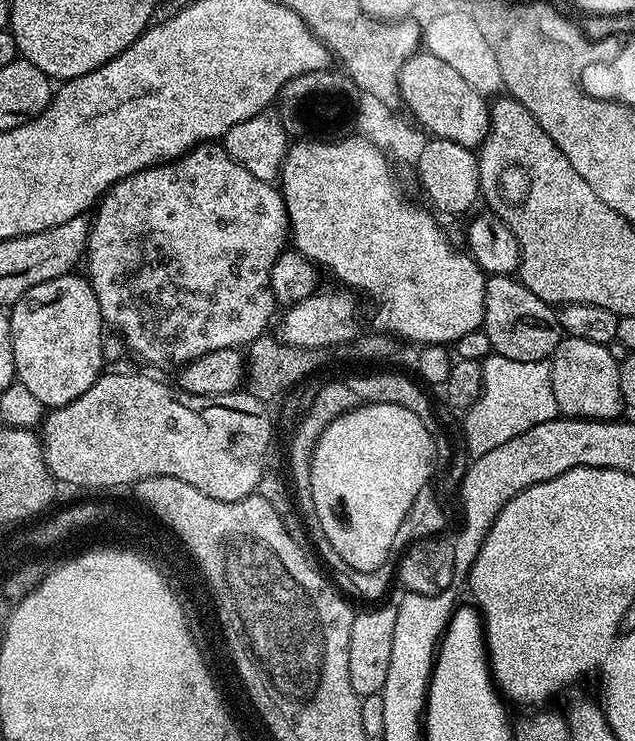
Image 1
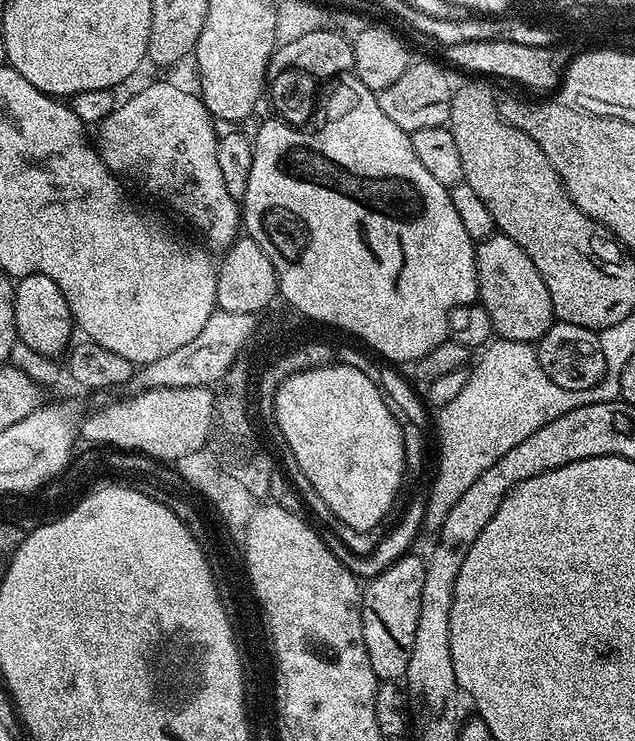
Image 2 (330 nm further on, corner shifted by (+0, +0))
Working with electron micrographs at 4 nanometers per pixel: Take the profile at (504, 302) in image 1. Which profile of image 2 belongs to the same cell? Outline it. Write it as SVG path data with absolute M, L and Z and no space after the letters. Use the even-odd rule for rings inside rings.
M493 234L487 240L479 241L476 244L476 277L480 287L479 303L483 304L486 314L490 314L493 333L499 339L532 344L539 342L553 326L550 290L546 290L546 282L542 282L542 274L538 274L538 270L534 270L534 262L530 262L530 258L526 258L526 250L522 250L522 246L518 246L518 242L499 234Z

